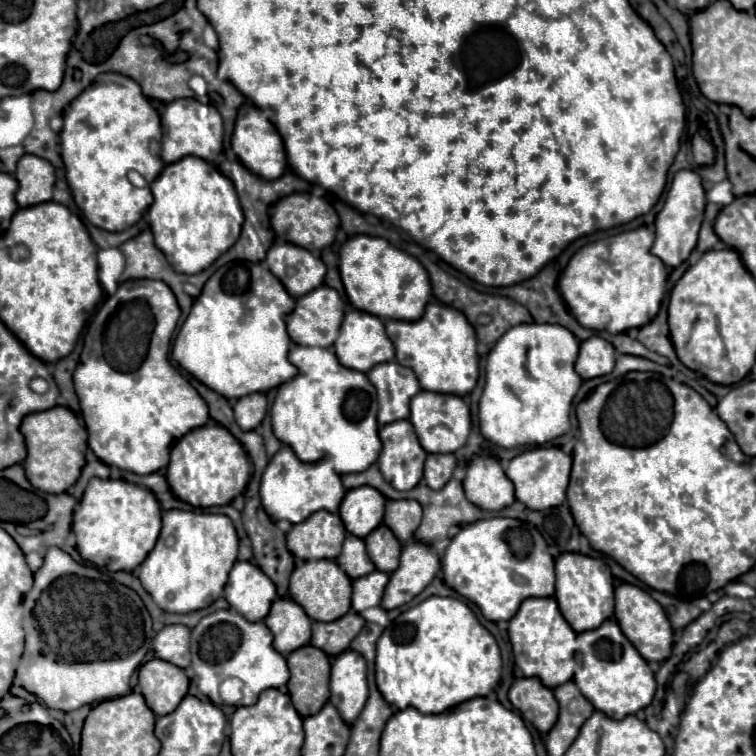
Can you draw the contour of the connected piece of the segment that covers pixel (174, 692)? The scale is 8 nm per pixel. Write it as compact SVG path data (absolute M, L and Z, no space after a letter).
M152 659L144 663L138 671L138 679L146 705L150 705L156 715L172 713L188 693L190 683L184 669L164 659Z

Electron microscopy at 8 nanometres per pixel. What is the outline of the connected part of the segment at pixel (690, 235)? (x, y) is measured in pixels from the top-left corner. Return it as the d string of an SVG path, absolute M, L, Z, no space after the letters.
M682 169L674 175L674 181L668 189L666 203L662 211L656 215L656 241L652 247L652 253L660 257L668 267L678 267L688 259L692 249L698 241L698 231L704 219L704 207L706 207L706 191L702 187L702 179L692 169Z

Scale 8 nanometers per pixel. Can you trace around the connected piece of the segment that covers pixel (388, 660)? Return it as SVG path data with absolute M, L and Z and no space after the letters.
M428 597L410 607L384 629L376 645L376 685L382 697L396 709L416 707L422 713L442 713L472 697L488 695L498 685L500 671L502 659L496 639L482 627L474 611L456 597Z

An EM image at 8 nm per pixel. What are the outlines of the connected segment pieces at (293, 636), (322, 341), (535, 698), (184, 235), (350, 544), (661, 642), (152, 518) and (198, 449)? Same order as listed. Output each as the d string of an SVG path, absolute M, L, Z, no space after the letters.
M278 597L264 619L274 635L274 649L282 655L310 643L310 617L290 597Z
M320 285L320 289L312 289L312 293L306 293L304 297L296 299L296 309L286 317L288 335L298 345L330 347L336 339L342 317L344 317L344 305L338 291L328 285Z
M538 677L516 679L508 691L508 699L540 733L548 733L556 723L558 701L552 689L544 687Z
M184 157L166 165L150 185L154 203L148 209L156 247L178 273L200 273L226 253L240 237L244 215L236 189L214 165L198 157Z
M346 535L342 553L338 555L336 563L344 569L344 573L348 573L350 579L368 575L368 573L372 573L376 569L372 565L372 561L370 561L368 553L366 553L364 541L360 537L352 537L352 535Z
M620 583L616 587L616 621L622 629L622 633L632 641L632 645L636 645L636 649L640 649L640 655L646 661L664 661L670 657L672 651L672 625L664 613L664 609L640 587L630 585L630 583Z
M90 479L84 497L74 513L72 529L78 537L80 555L108 571L134 571L156 545L162 529L162 511L154 493L124 479Z
M204 425L186 433L170 453L166 479L172 493L192 507L226 505L240 495L250 479L252 463L240 441L222 425Z

